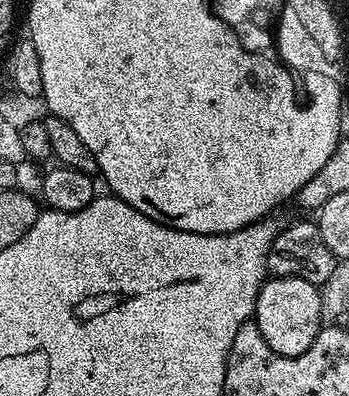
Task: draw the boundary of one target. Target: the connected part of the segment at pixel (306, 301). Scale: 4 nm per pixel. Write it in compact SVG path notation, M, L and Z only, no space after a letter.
M286 276L266 279L257 295L255 323L267 346L271 346L271 350L275 350L281 356L303 354L313 345L323 327L321 303L323 297L314 281Z

